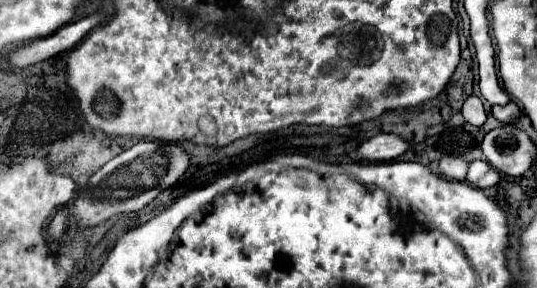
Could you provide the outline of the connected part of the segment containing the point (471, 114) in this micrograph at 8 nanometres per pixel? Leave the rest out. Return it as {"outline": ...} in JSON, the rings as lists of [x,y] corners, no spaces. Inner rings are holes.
{"outline":[[[468,96],[464,106],[462,106],[462,116],[466,118],[468,124],[472,126],[482,126],[486,122],[486,112],[484,112],[484,106],[482,106],[482,100],[478,96]]]}

